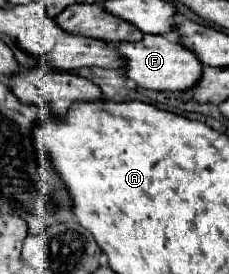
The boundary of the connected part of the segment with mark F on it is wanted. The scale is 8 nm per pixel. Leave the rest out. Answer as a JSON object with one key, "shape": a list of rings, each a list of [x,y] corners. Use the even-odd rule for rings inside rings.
{"shape":[[[145,34],[139,42],[119,42],[117,52],[125,60],[125,76],[131,78],[137,86],[149,90],[189,90],[201,76],[201,62],[193,52],[181,46],[171,36]]]}

